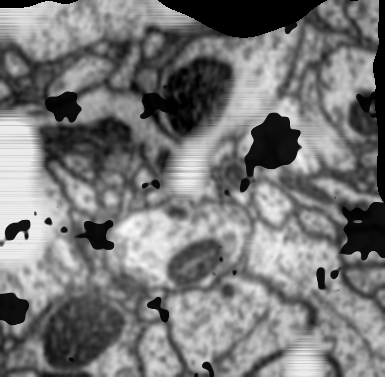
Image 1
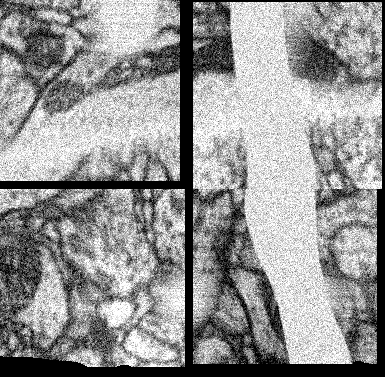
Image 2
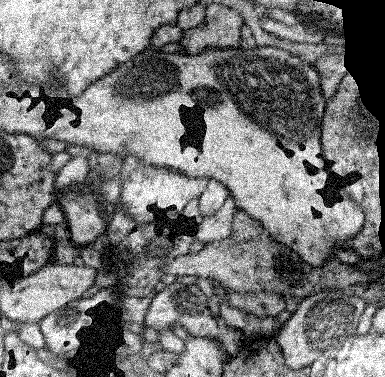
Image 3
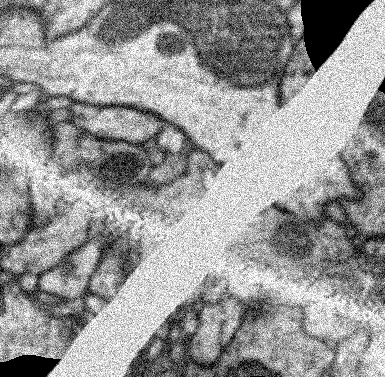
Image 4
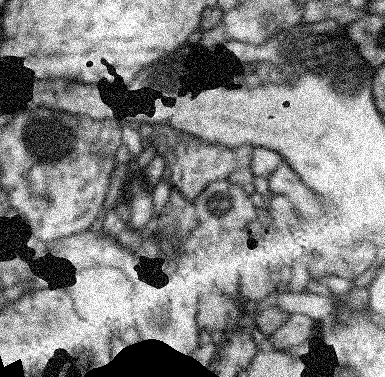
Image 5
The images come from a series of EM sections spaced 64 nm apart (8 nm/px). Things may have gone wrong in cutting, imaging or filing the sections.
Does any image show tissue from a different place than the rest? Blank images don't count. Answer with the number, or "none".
1

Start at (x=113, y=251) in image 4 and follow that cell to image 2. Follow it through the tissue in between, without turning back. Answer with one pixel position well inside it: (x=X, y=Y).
(x=232, y=318)

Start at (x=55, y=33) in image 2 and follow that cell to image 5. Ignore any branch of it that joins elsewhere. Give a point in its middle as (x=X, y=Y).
(x=380, y=38)

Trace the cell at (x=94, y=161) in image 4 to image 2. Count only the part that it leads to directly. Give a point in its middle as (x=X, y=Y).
(x=197, y=239)

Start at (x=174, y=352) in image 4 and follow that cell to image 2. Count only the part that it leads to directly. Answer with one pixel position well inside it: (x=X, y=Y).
(x=167, y=328)

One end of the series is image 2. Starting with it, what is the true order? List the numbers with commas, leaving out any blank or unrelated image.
2, 5, 3, 4

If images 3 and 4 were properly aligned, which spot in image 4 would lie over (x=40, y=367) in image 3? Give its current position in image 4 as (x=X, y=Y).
(x=34, y=319)

